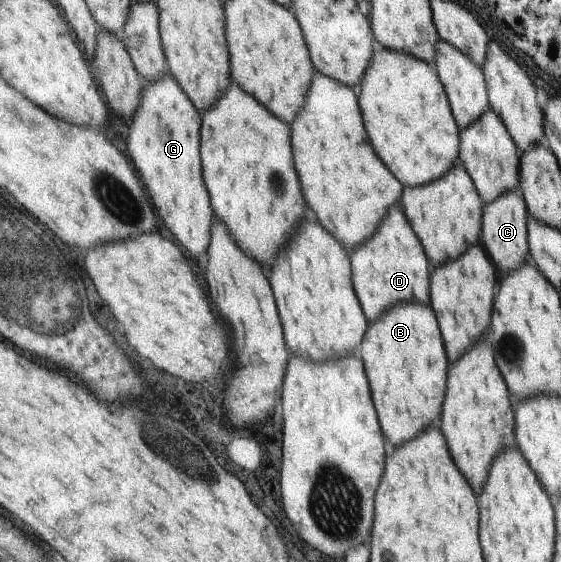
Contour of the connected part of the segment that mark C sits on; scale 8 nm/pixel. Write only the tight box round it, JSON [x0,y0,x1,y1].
[482,191,529,275]

